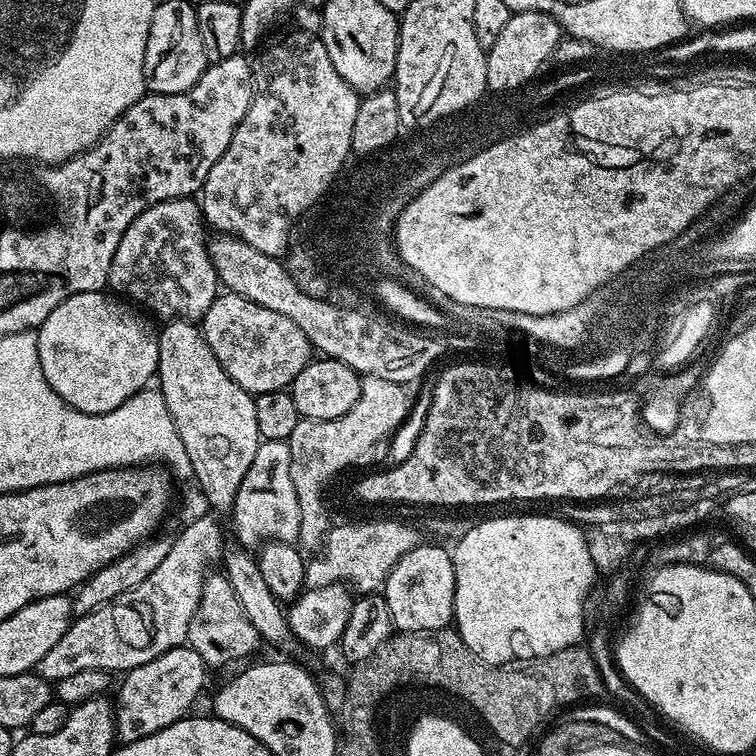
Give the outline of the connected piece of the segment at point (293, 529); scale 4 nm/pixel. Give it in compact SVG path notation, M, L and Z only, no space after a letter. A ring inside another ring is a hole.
M266 440L258 446L242 486L230 509L232 528L241 545L253 546L269 540L291 541L300 534L298 494L294 494L294 478L290 478L290 446L286 440Z

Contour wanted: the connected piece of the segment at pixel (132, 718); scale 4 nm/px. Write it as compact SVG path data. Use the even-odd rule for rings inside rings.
M181 646L166 650L166 654L123 673L121 680L124 681L120 684L120 693L114 696L116 740L125 744L138 742L138 738L146 738L174 722L185 719L189 715L188 707L199 698L200 691L204 688L204 672L206 673L206 666L200 655L190 647Z

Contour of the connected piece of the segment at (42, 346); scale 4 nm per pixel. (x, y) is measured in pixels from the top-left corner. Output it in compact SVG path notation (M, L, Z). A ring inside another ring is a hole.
M104 290L98 292L75 292L74 295L67 296L40 324L36 332L36 345L38 346L38 362L42 366L42 374L49 386L58 394L58 398L62 398L74 410L82 410L91 416L118 410L118 406L122 406L122 402L129 400L135 392L143 392L145 388L149 387L151 380L148 379L151 376L153 379L157 375L156 367L158 366L158 342L160 337L157 329L155 327L152 329L135 311L140 313L135 307L125 303L123 299L117 298Z

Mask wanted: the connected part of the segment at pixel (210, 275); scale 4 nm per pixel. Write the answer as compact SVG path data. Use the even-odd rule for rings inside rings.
M180 197L151 204L123 234L115 250L107 285L119 297L148 308L164 320L199 321L220 290L207 241L203 209L197 199Z

